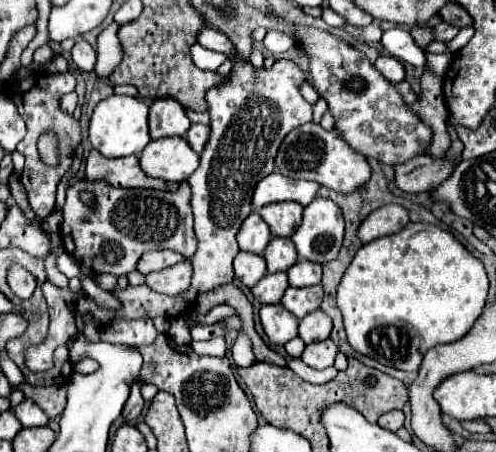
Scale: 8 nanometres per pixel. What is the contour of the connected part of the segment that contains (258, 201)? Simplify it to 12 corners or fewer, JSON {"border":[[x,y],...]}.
{"border":[[272,172],[258,182],[252,208],[270,202],[308,202],[318,182],[298,182]]}

